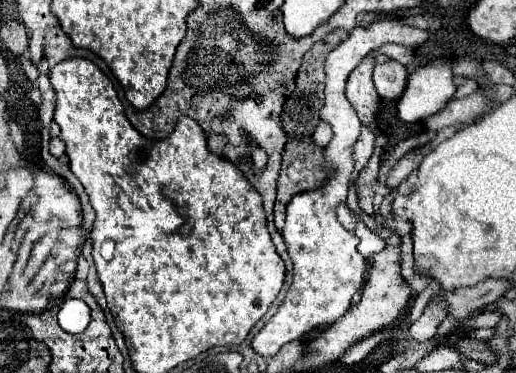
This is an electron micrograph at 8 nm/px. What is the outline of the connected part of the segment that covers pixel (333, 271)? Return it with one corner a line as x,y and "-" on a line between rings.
383,18
369,28
353,28
349,38
333,48
325,60
325,106
321,108
321,120
329,122
333,128
333,140
325,148
325,158
333,166
331,178
313,192
301,192
291,198
287,206
287,218
283,226
283,240
287,244
287,252
293,262
293,284
281,302
277,314
253,336
253,350
263,356
275,356
285,344
293,340
301,340
307,332
319,326
329,326
339,320
351,306
353,296
363,284
365,274
365,258
357,252
359,238
343,228
335,216
335,208
339,202
347,198
347,188
351,182
355,158
353,146
361,132
361,122
353,104
345,98
345,84
349,72
363,60
363,56
389,40
397,40
397,44
417,48
427,42
429,34
419,28
405,26
397,20

